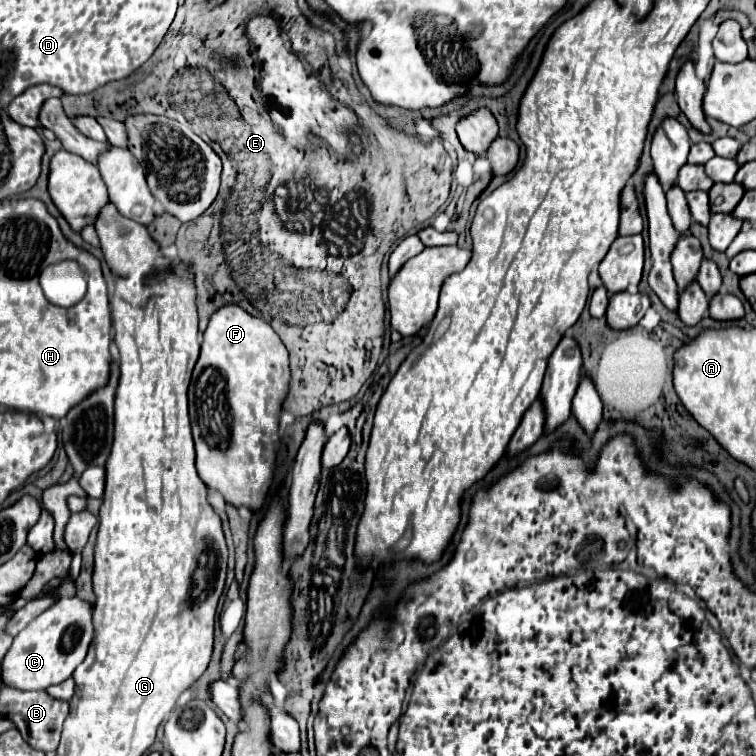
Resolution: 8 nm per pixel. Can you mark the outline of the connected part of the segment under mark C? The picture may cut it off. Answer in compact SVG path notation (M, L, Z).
M61 598L25 630L15 636L13 646L3 658L3 684L17 686L19 690L45 690L59 684L75 672L85 660L93 640L93 604L73 598Z

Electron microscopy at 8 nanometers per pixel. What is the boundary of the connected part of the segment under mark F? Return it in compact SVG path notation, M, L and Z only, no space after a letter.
M223 306L213 316L203 334L201 356L195 364L189 384L189 416L197 452L197 472L207 488L219 492L227 504L259 512L265 504L273 482L277 442L279 442L279 412L289 392L291 370L289 352L277 332L261 318L253 318L239 306Z

